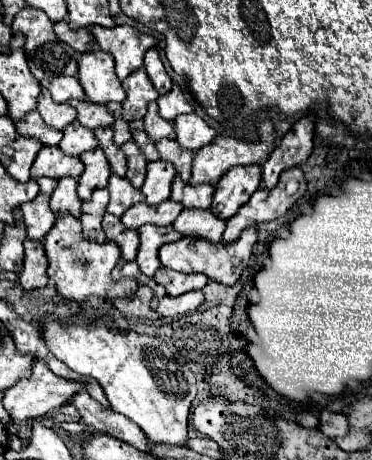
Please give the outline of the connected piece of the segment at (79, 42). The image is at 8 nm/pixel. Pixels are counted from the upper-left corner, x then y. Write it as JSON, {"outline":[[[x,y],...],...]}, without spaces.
{"outline":[[[57,21],[55,23],[55,33],[57,33],[57,37],[61,37],[61,41],[69,43],[73,49],[77,49],[81,53],[95,49],[95,37],[91,35],[91,31],[87,27],[81,27],[81,29],[73,31],[73,29],[69,29],[67,21]]]}

